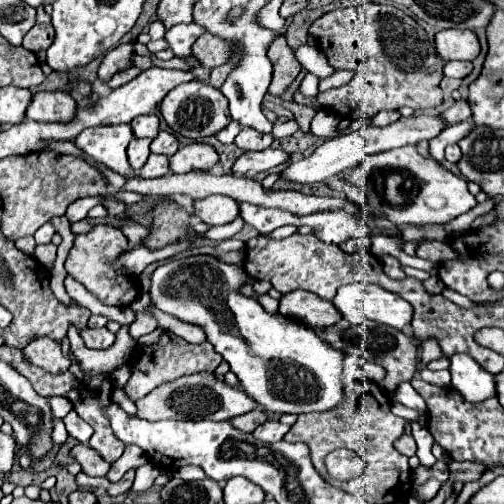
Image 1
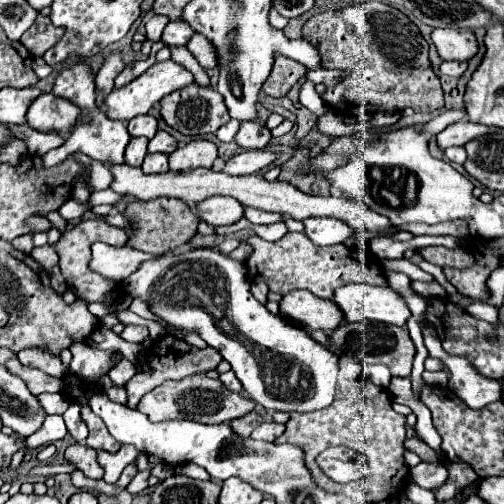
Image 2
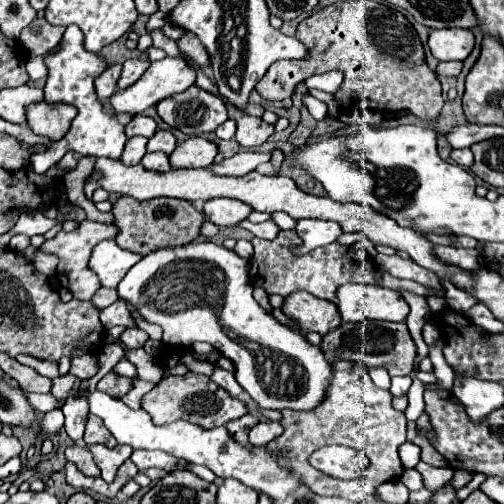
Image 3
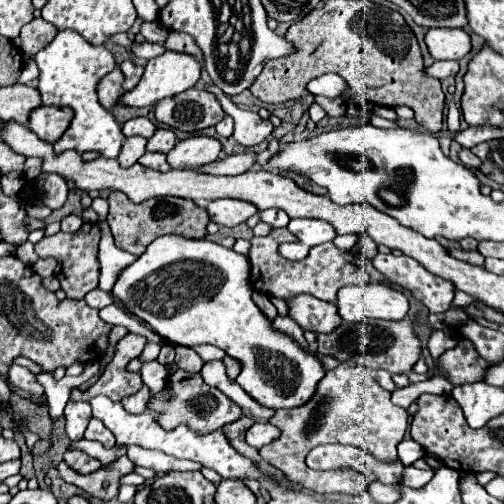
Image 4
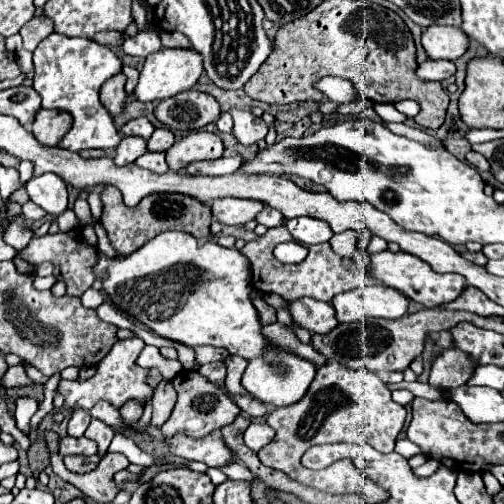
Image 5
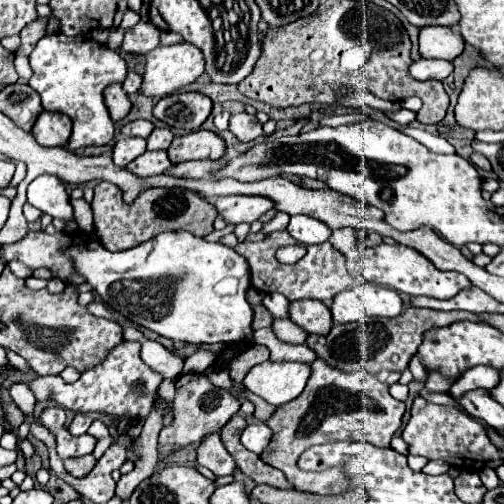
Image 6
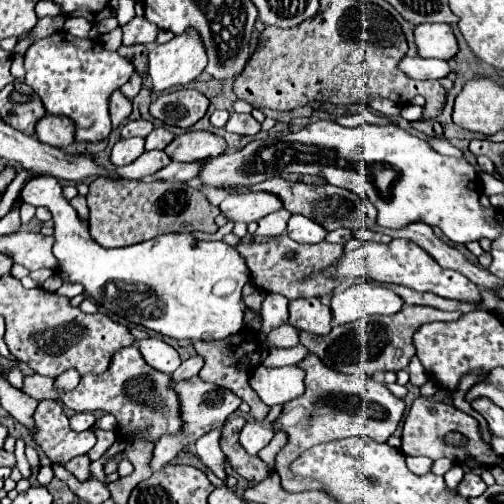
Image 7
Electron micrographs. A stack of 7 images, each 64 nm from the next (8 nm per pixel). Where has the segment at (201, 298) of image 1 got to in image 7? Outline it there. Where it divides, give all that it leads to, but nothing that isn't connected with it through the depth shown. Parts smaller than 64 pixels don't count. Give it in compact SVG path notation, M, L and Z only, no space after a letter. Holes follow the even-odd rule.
M54 176L32 178L22 190L22 200L34 206L44 206L52 214L56 238L54 256L60 262L58 276L64 282L68 280L84 284L86 294L90 294L96 304L102 304L102 308L106 308L108 312L176 340L224 340L246 328L246 306L242 304L242 288L250 280L250 276L248 266L244 264L244 258L236 252L236 248L224 242L202 242L196 240L192 234L160 234L134 246L106 250L90 236L88 224L80 220L76 210L62 196L62 186ZM256 366L250 374L248 384L264 404L274 406L298 398L304 392L304 376L306 374L300 366Z

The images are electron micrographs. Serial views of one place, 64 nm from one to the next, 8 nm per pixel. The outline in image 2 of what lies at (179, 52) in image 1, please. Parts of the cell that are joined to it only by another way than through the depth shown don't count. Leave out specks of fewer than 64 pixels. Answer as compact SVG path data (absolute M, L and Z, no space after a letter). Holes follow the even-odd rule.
M168 22L162 34L162 42L166 46L186 46L194 34L196 30L186 22Z

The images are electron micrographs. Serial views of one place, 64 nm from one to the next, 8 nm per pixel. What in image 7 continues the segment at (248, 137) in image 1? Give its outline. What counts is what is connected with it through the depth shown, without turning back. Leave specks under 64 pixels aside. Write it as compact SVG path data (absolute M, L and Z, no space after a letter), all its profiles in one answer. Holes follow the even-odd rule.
M232 114L226 124L226 130L240 136L254 136L260 132L260 124L252 118L252 114Z

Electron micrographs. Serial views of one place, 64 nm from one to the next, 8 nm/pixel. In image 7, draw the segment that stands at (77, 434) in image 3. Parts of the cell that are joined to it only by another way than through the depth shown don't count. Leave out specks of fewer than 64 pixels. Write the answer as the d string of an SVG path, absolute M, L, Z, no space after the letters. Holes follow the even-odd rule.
M88 412L88 414L74 414L72 418L70 418L70 428L74 430L74 432L84 432L84 430L90 430L92 426L94 426L94 422L96 422L96 418Z

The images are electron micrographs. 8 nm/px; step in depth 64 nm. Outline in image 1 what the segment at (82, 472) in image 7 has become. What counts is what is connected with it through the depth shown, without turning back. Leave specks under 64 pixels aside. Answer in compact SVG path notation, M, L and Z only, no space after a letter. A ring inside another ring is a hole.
M78 444L78 446L74 446L70 454L80 462L82 470L89 476L106 476L108 470L110 470L110 464L106 462L94 448L90 448L88 444Z

